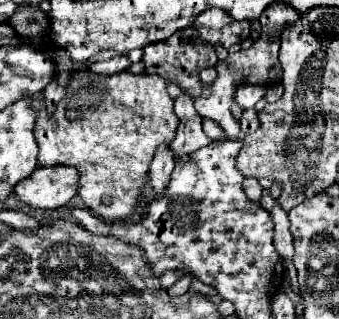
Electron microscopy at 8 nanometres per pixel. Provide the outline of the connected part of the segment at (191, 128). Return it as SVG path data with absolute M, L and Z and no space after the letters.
M179 96L175 100L175 114L179 118L179 124L177 124L175 140L169 144L169 148L177 162L187 162L187 158L191 158L191 154L195 150L207 146L207 142L211 142L211 138L205 136L205 132L201 128L201 118L193 108L191 98Z

